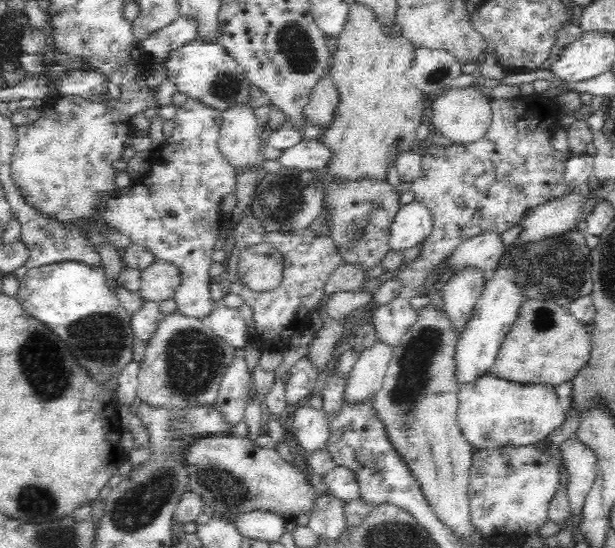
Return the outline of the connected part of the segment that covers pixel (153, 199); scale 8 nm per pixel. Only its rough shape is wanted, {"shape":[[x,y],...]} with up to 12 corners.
{"shape":[[187,96],[168,146],[102,222],[180,267],[176,310],[208,276],[237,169],[222,113]]}

